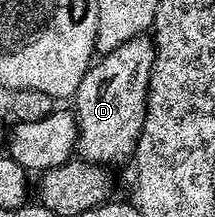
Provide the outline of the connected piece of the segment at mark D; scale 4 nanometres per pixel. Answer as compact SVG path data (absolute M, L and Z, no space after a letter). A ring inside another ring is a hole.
M144 34L135 36L117 50L102 53L88 68L73 97L73 111L79 124L77 152L83 160L112 166L134 157L147 113L147 87L154 61L154 39Z

